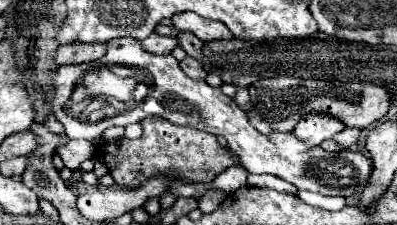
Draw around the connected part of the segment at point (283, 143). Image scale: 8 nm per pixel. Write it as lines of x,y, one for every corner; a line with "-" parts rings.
122,37
122,39
112,39
108,43
106,55
102,57
102,65
112,65
112,63
126,65
126,67
138,67
138,69
148,71
148,73
152,71
150,77
152,77
154,93
150,93
150,101
136,105
132,111
116,113
114,117
104,117
100,121
74,119
64,109
64,105
70,99
74,87
86,75
86,71
92,69
92,65
58,67
54,71
56,77
54,77
54,85
52,85
52,89
54,89
52,111
54,111
56,119
64,125
66,135
70,139
94,141
94,139
102,137
102,131
110,125
124,125
126,127
130,123
140,123
144,117
152,117
152,115
166,117
168,115
166,119
174,125
190,125
190,127
196,127
196,129
212,133
212,135
222,135
228,141
228,147
240,157
240,163
248,173
276,175
276,177
296,185
298,189
316,191
322,195
342,195
342,197
350,197
356,191
362,191
362,187
368,183
368,177
372,173
372,159
370,157
366,157
358,151
328,153
322,147
310,147
308,143
302,143
302,139
296,139
294,133
286,135
286,133
274,131
268,137
262,135
260,131
256,131
250,125
248,115
234,103
234,99
226,97
220,89
210,87
206,81
194,81
188,75
184,75
184,71
180,69
178,61
172,55
150,55
148,51
144,51
140,41
130,39
130,37

